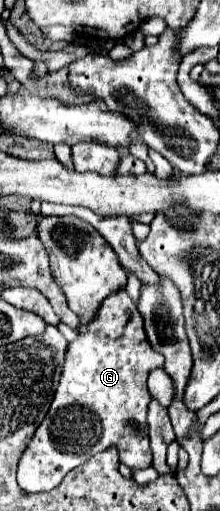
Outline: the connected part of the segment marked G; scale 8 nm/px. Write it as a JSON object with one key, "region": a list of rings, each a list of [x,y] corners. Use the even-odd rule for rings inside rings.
{"region":[[[125,290],[107,296],[93,320],[79,326],[77,338],[67,348],[53,404],[19,460],[19,486],[27,492],[51,490],[67,472],[109,446],[119,448],[123,464],[131,468],[149,468],[151,448],[147,430],[135,432],[129,428],[129,422],[147,426],[149,392],[145,382],[147,372],[159,366],[163,366],[163,360],[149,348],[133,300]]]}

